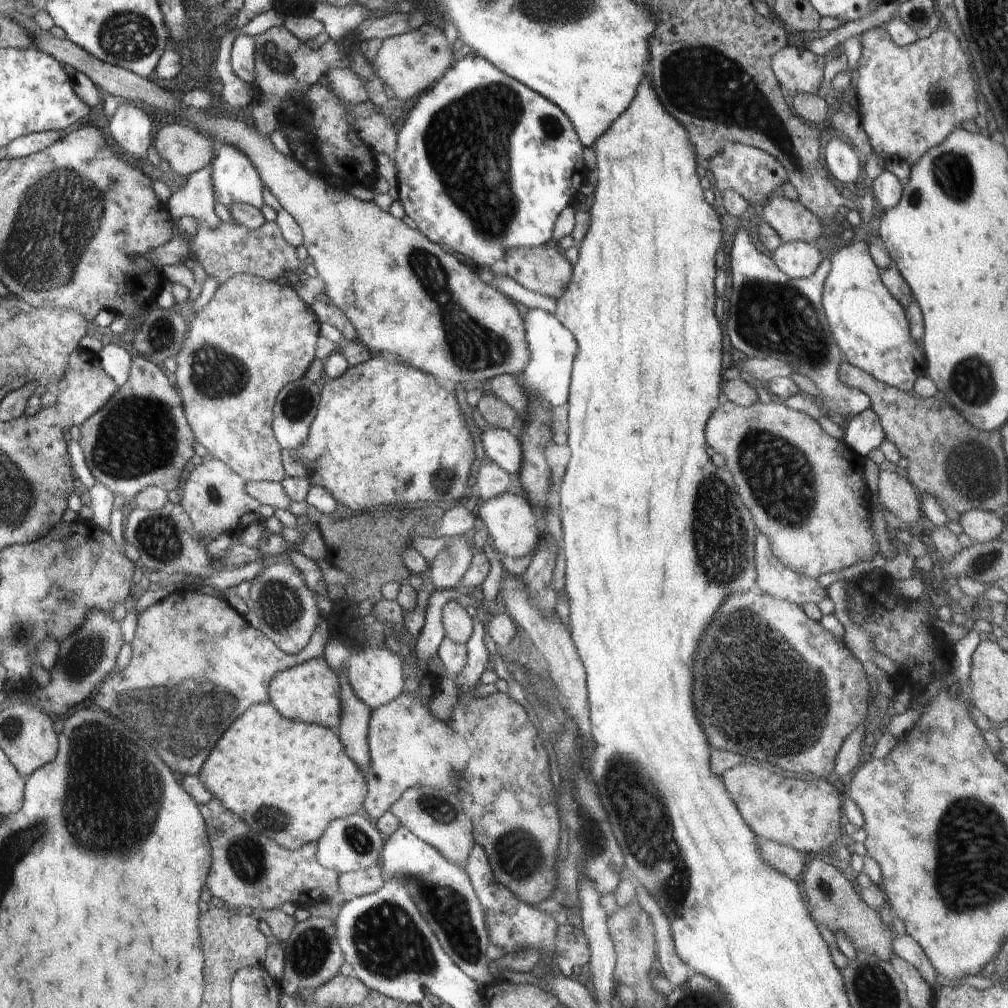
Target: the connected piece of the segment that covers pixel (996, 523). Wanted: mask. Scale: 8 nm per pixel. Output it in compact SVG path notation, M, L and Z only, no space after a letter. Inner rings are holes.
M972 508L961 515L963 533L973 541L981 543L1000 539L1004 528L1002 520L996 513Z

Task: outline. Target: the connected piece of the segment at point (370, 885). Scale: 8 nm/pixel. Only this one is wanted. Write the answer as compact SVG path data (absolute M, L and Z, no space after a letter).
M374 863L368 868L347 872L339 875L338 886L340 892L347 899L351 897L366 896L382 888L384 884L382 870L379 863Z

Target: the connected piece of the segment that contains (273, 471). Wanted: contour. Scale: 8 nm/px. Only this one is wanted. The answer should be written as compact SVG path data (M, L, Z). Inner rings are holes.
M244 273L235 274L218 287L214 292L214 296L210 299L208 304L194 316L194 320L188 327L187 335L175 360L177 362L177 370L174 374L176 376L176 388L180 392L180 396L184 398L184 412L186 412L186 420L190 424L190 428L194 430L195 440L200 442L209 453L209 457L214 457L220 462L227 464L234 472L237 472L244 480L260 480L260 481L273 481L279 483L287 476L282 466L282 449L278 440L274 438L272 430L273 419L273 406L278 396L278 393L285 384L294 382L302 376L305 376L306 371L310 368L312 360L316 358L316 343L320 334L319 322L314 311L309 308L292 286L284 286L278 284L277 281L269 281L260 278L256 275L247 275Z

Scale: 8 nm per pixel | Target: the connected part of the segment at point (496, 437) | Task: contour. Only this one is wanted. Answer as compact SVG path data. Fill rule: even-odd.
M482 423L480 437L485 454L508 474L518 474L522 468L522 444L507 430Z

